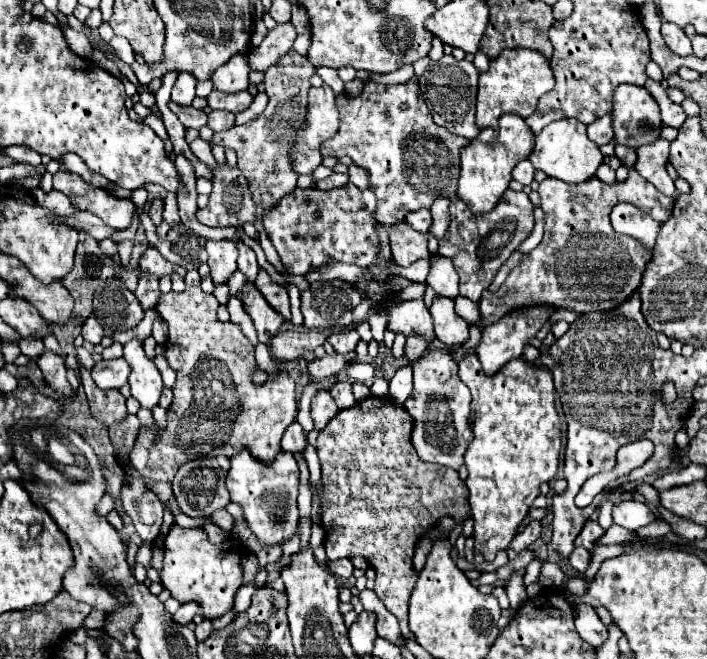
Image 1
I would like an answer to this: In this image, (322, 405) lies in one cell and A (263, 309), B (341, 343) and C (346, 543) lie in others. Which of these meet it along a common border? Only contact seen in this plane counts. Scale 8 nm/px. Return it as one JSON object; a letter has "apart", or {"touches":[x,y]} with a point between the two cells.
{"A":"apart","B":"apart","C":{"touches":[329,421]}}

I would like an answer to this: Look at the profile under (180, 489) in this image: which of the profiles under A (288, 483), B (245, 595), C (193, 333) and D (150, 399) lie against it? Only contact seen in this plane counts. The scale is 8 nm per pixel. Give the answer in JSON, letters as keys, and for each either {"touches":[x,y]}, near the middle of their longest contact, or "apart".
{"A":{"touches":[225,480]},"B":"apart","C":{"touches":[195,459]},"D":"apart"}

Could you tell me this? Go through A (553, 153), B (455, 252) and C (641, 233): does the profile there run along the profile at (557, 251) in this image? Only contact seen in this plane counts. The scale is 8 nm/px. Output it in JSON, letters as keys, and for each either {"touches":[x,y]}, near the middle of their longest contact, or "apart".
{"A":{"touches":[568,182]},"B":{"touches":[481,294]},"C":{"touches":[625,233]}}

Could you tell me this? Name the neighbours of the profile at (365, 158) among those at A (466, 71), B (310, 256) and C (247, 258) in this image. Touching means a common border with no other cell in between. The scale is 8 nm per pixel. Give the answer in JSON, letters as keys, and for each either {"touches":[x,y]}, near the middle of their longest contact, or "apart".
{"A":{"touches":[432,115]},"B":{"touches":[375,207]},"C":"apart"}

